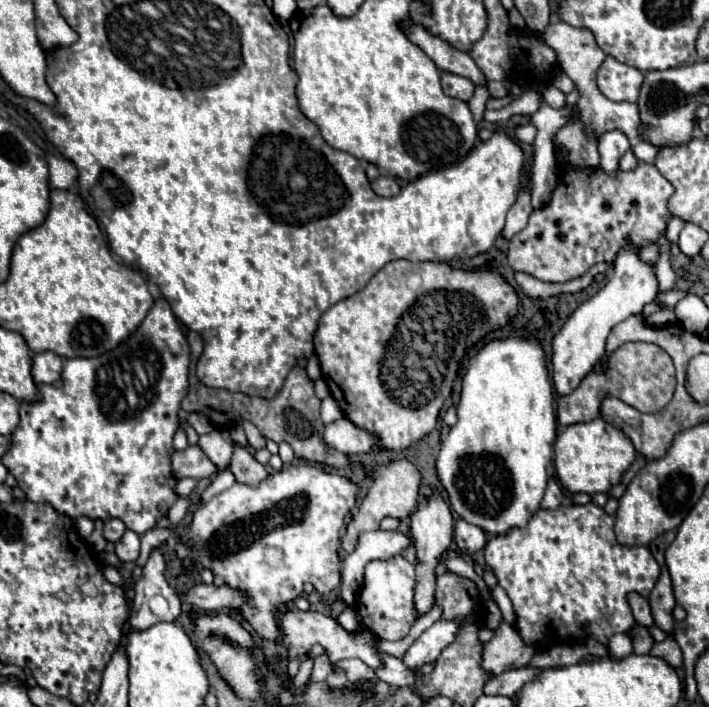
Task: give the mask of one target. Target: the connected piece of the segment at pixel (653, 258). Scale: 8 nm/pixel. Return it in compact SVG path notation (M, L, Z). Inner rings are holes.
M651 244L651 246L645 246L645 248L639 252L639 258L641 258L645 264L651 264L651 266L655 266L655 264L659 262L659 256L661 256L659 244Z

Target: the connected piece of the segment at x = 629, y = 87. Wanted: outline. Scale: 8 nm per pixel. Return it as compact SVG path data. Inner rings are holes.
M607 56L597 72L597 86L613 102L635 102L639 96L639 86L643 82L643 74L627 66L613 56Z

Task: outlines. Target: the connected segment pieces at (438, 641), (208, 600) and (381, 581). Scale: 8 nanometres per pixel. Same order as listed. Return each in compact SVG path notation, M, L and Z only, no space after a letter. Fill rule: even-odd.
M437 620L409 646L409 650L403 654L403 664L415 668L415 666L435 662L441 650L455 640L455 632L459 630L461 624L463 624L461 620L453 620L453 622Z
M199 584L187 590L183 594L183 600L205 612L221 612L221 608L239 610L247 600L247 592L241 588L233 588L229 584L223 584L223 586Z
M395 556L389 560L371 560L365 566L365 578L363 586L359 590L357 602L353 608L357 608L361 622L367 630L377 632L381 640L398 641L406 637L411 629L411 624L417 616L415 610L415 564L407 562L403 556Z

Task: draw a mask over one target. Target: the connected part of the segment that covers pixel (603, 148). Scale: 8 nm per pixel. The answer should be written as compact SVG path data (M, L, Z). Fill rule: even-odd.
M611 130L611 132L603 132L599 136L598 148L600 154L599 168L607 170L609 174L615 174L619 158L631 148L631 144L621 130Z

